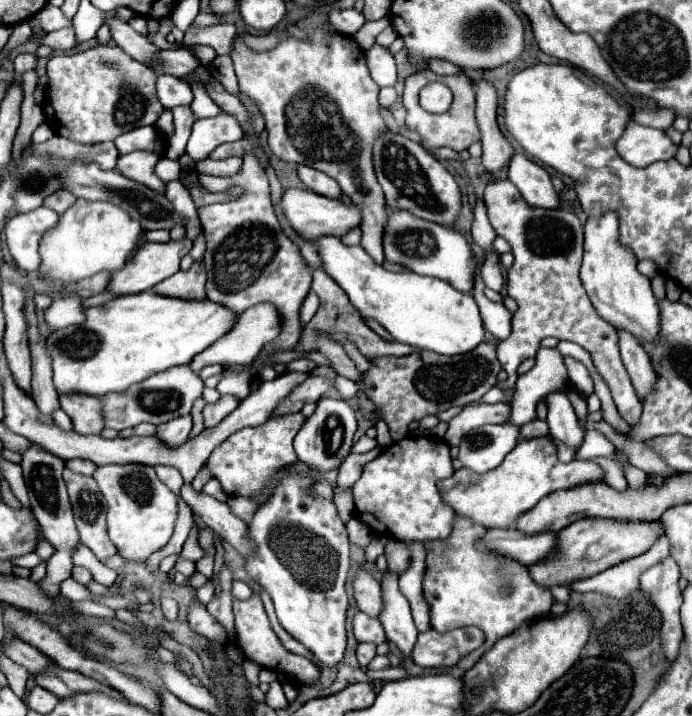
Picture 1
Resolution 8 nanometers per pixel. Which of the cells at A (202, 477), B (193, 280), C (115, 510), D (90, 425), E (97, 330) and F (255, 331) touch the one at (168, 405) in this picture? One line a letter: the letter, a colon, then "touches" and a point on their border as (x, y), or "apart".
A: apart
B: apart
C: apart
D: touches (102, 412)
E: touches (145, 379)
F: touches (193, 370)

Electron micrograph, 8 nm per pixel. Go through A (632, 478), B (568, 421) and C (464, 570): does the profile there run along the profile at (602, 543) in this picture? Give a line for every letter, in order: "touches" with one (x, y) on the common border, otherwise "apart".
A: apart
B: apart
C: touches (534, 581)

